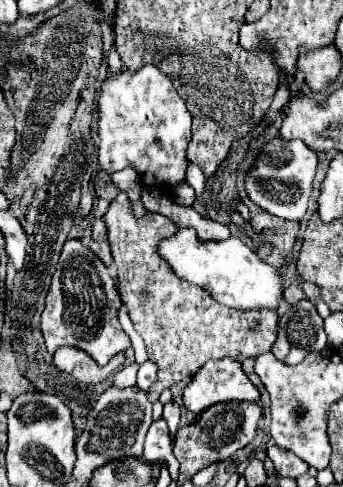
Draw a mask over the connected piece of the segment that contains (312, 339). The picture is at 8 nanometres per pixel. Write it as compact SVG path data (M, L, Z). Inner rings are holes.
M300 299L280 317L278 339L272 353L286 365L298 365L308 353L324 347L326 333L322 317L310 299Z

